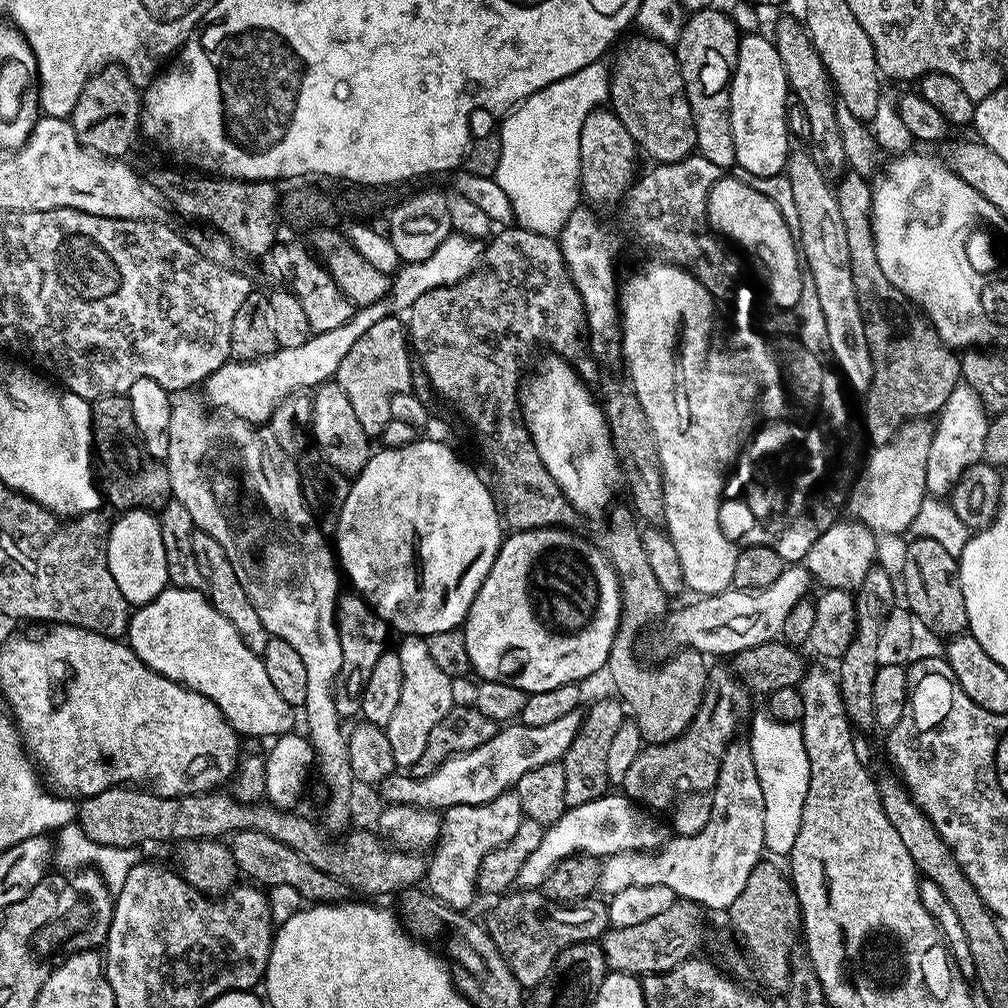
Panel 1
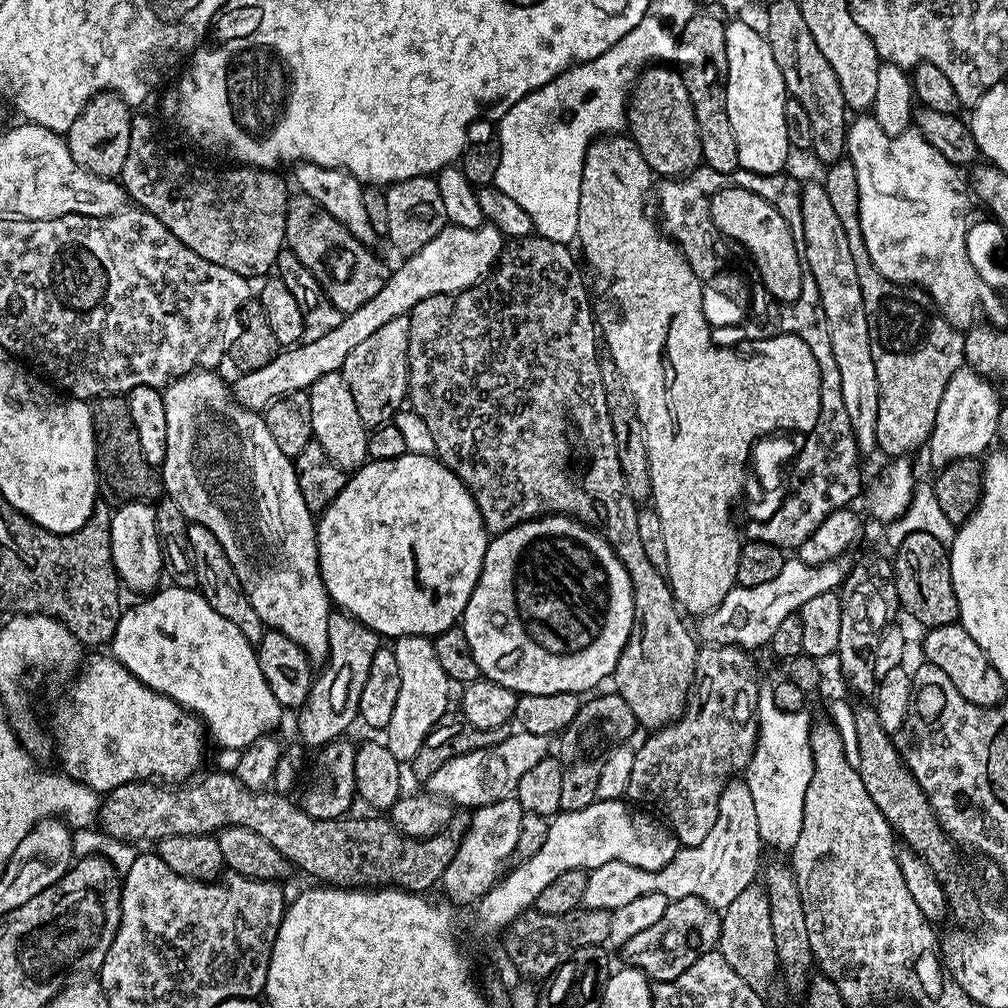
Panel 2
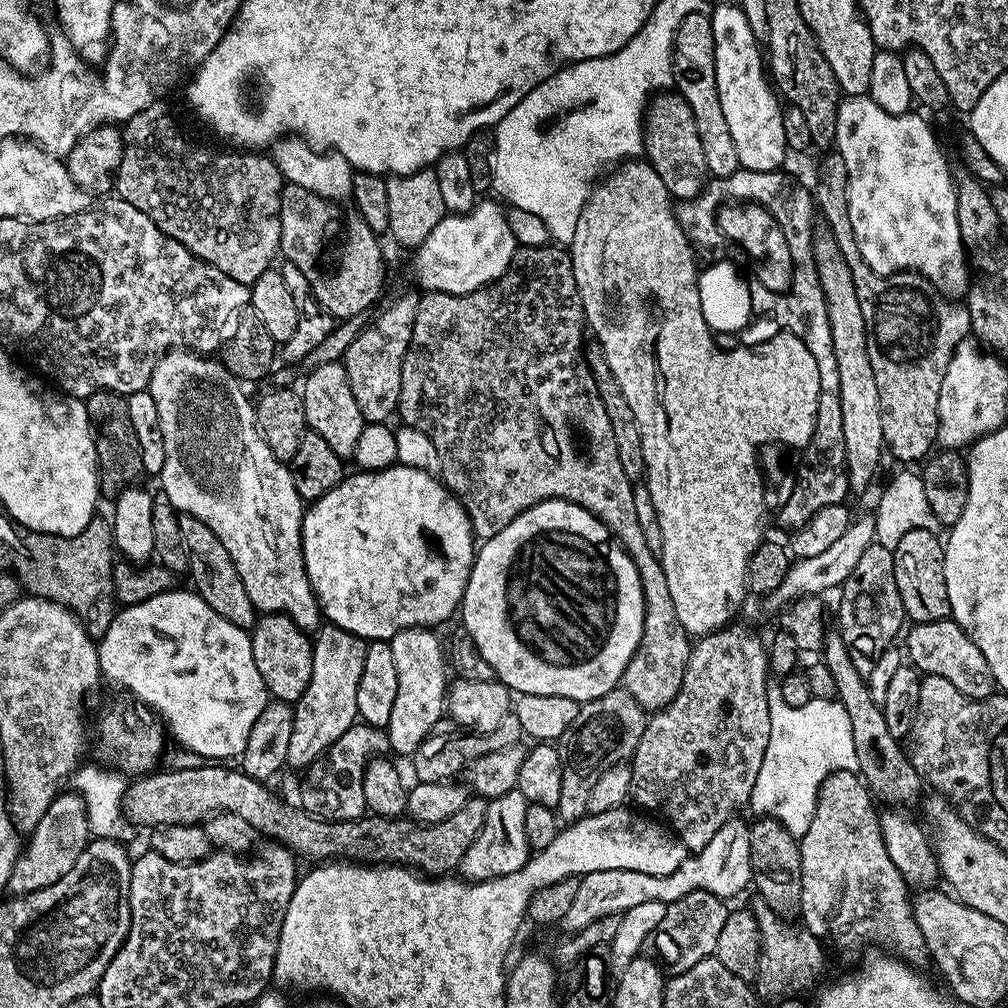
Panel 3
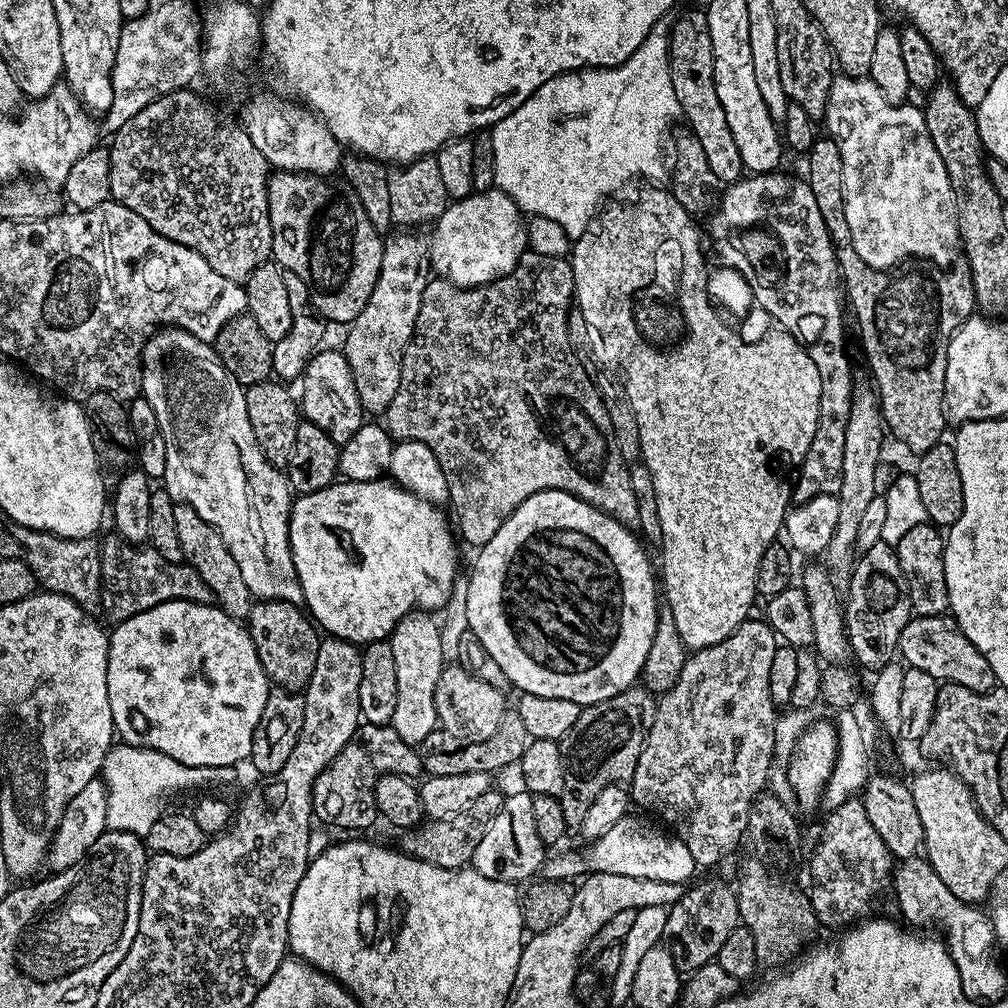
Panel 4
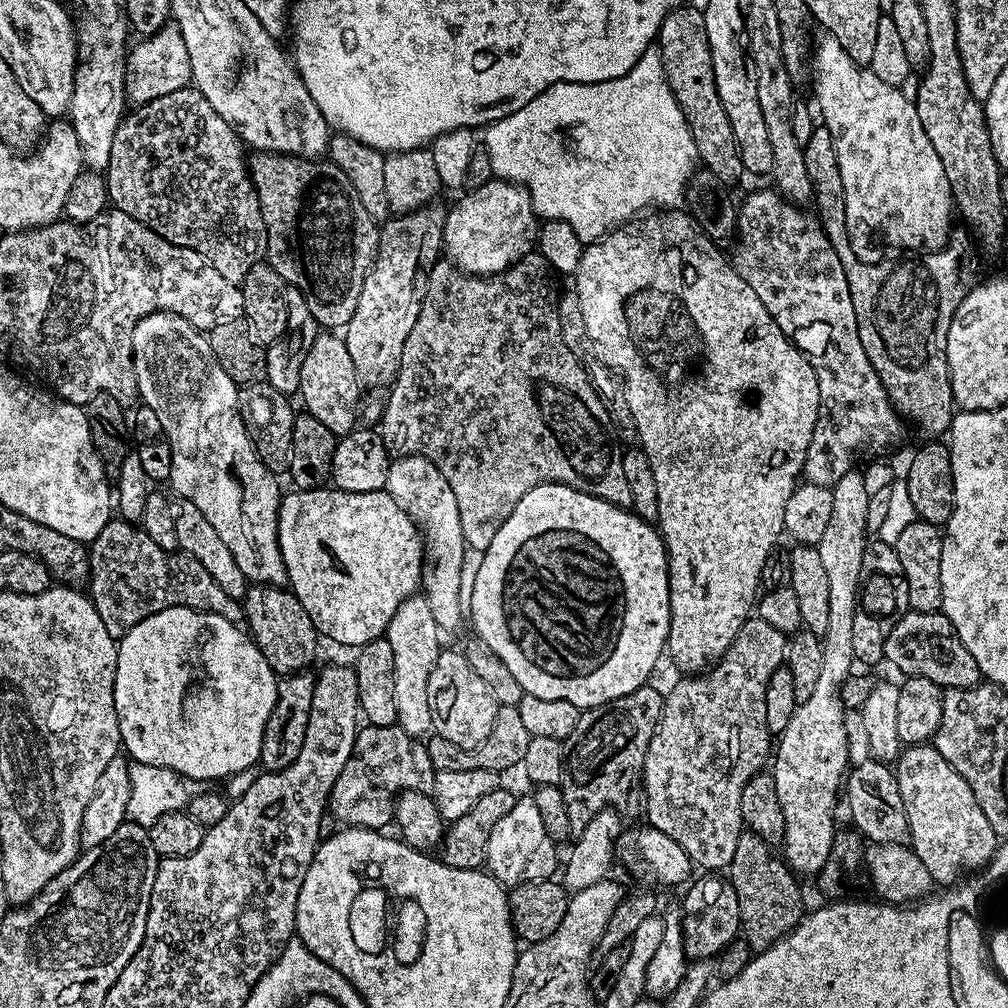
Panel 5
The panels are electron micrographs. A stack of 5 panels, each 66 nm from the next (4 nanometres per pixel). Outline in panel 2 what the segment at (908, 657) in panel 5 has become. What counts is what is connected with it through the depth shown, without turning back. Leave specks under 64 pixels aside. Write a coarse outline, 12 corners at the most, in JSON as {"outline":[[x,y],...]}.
{"outline":[[959,622],[929,628],[923,659],[966,702],[995,708],[1006,686]]}

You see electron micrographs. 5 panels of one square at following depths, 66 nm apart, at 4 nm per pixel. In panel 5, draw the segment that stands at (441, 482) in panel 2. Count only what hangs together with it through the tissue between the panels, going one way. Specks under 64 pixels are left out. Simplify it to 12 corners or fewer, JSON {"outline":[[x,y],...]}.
{"outline":[[292,490],[278,546],[321,637],[359,650],[426,549],[388,491]]}

